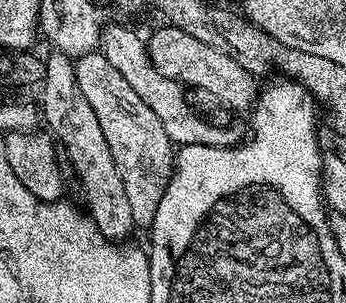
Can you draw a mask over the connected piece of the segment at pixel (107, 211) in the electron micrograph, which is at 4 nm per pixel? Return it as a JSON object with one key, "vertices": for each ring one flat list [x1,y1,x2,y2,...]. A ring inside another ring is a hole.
{"vertices":[[54,52,51,55,51,58,49,56,45,59,46,78,40,85,41,117,50,125,49,133,56,139,68,166,70,161,70,166,82,185,82,194,86,197,85,209,94,221,95,228,111,240,126,238,130,230,135,229,135,224,128,196,124,196,124,180,120,180,112,152,108,152,108,140,104,140,104,132,100,132,100,122,92,112,92,104,88,104,84,92,80,92,80,84,76,84,74,62,66,54]]}

